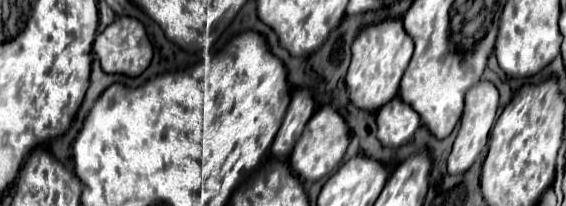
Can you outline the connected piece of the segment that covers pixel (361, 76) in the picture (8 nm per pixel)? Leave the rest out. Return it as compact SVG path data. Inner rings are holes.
M386 20L382 24L366 26L360 30L352 44L352 64L346 74L346 86L350 102L366 112L380 110L398 94L398 84L408 68L414 52L414 42L406 34L402 20Z

